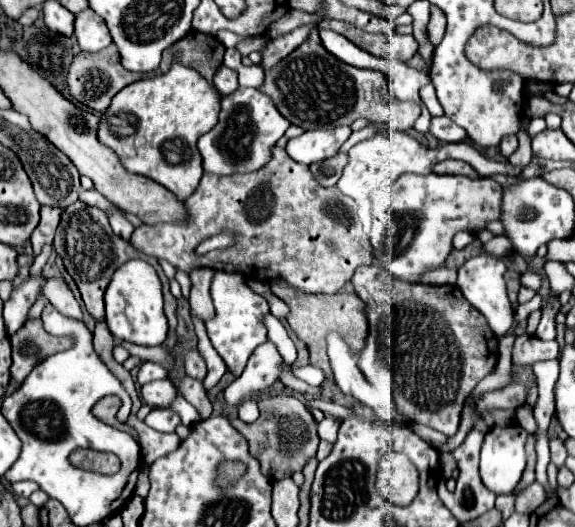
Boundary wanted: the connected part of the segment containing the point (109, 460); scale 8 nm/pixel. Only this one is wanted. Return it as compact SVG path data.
M75 450L69 456L69 462L83 470L93 470L101 474L115 474L117 472L117 456L115 454L103 454L95 450Z

